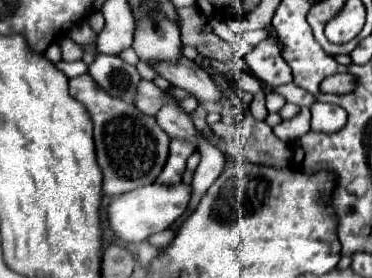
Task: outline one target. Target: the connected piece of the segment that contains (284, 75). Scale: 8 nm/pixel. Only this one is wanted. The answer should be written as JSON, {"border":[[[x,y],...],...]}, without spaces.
{"border":[[[267,30],[267,38],[259,42],[247,56],[247,66],[255,78],[269,86],[281,86],[291,82],[291,68],[283,64],[279,50],[275,46],[273,34]]]}

